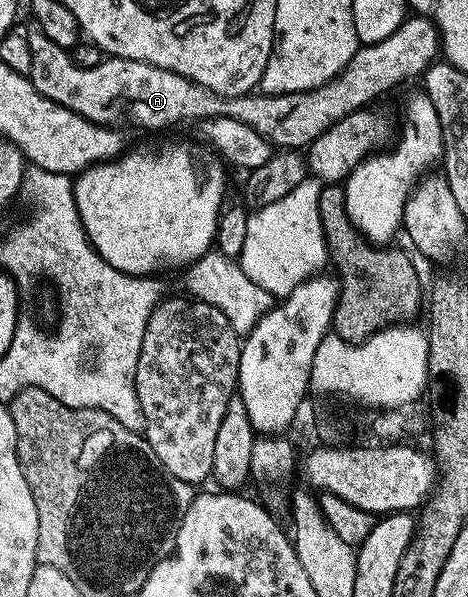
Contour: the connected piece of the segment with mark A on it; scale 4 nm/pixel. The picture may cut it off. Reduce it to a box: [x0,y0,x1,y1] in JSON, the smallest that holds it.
[29,16,438,148]

